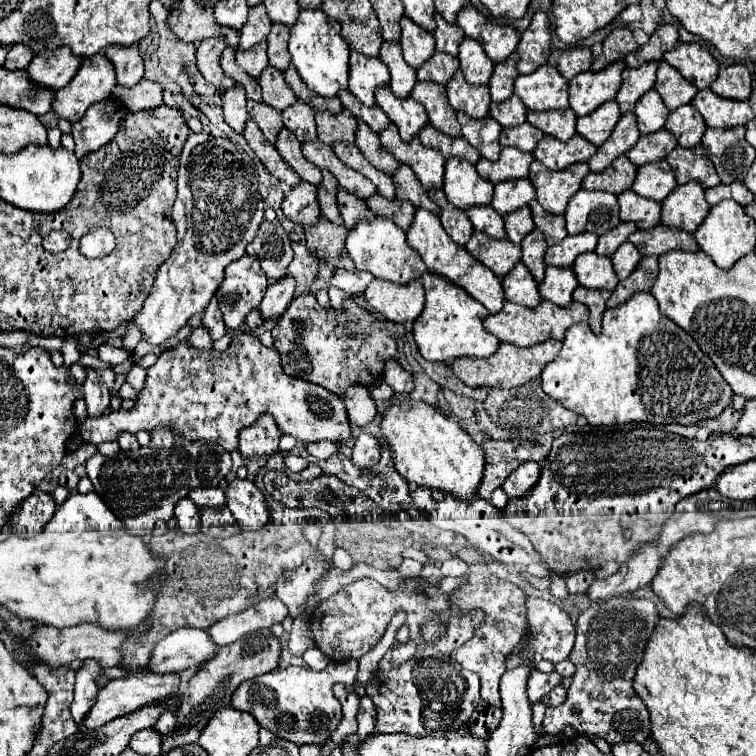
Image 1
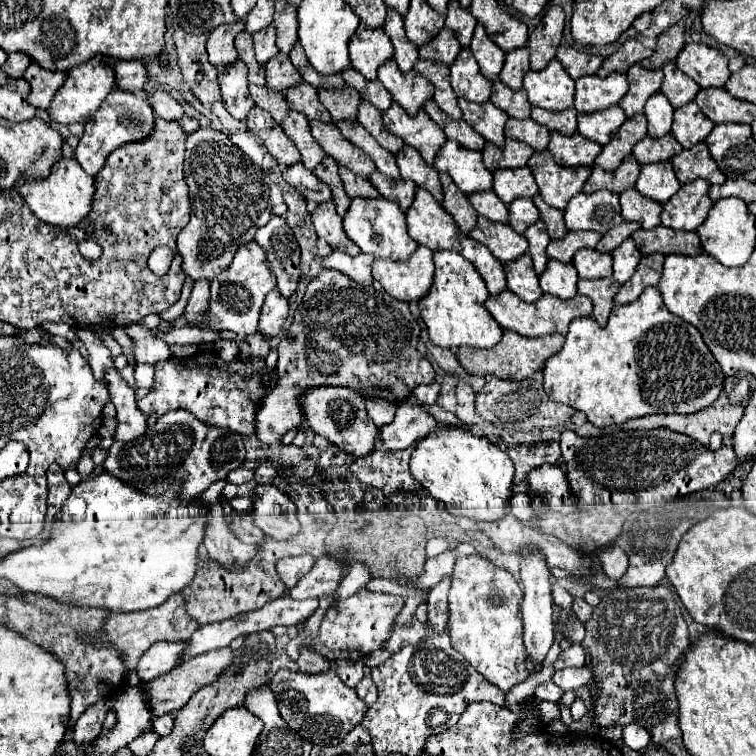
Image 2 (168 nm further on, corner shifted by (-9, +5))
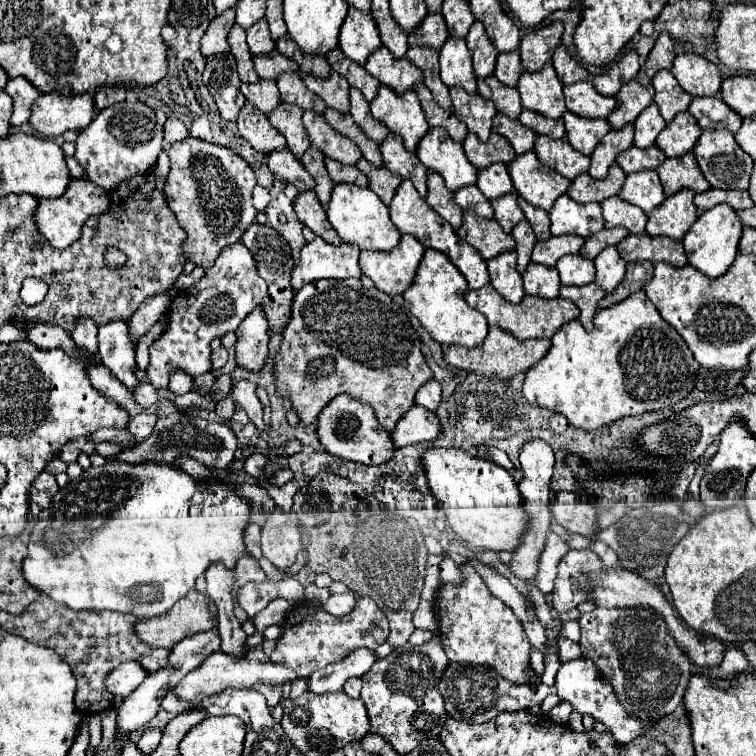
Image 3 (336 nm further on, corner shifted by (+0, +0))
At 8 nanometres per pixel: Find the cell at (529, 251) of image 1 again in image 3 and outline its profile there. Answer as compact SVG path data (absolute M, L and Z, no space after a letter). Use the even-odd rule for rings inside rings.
M520 221L514 231L512 231L512 237L516 239L516 253L518 253L518 273L524 273L528 263L530 263L530 255L532 255L532 249L536 245L536 237L534 237L534 231L530 227L528 221Z

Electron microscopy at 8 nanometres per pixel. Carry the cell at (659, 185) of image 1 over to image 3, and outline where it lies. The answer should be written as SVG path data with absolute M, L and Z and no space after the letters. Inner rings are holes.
M636 171L630 173L618 193L624 201L638 205L640 209L644 209L646 213L656 209L658 205L662 205L662 201L666 199L662 183L658 179L656 171Z

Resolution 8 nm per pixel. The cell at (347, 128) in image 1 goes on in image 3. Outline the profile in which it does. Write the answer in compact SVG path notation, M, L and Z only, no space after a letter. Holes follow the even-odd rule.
M332 71L328 79L314 79L312 75L302 75L302 81L314 95L318 95L326 103L326 107L332 107L344 115L350 111L350 103L348 103L350 85L338 73Z

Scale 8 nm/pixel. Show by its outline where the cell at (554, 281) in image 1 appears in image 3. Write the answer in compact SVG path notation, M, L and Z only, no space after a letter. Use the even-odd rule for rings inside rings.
M530 263L526 273L522 275L524 279L524 291L528 295L538 295L544 299L554 299L558 297L558 289L560 289L560 277L558 271L546 265L538 265L538 263Z

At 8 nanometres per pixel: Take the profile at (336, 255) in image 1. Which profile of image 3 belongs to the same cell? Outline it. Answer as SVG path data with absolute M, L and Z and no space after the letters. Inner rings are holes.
M306 191L306 193L300 193L298 199L294 201L294 211L298 215L298 219L310 227L318 237L322 237L326 243L342 243L342 239L336 235L334 227L328 223L328 217L326 217L326 211L324 207L320 205L320 201L316 199L316 193L314 191Z

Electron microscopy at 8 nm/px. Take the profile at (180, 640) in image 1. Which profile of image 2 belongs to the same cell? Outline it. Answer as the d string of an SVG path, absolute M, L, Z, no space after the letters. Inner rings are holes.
M157 642L137 662L135 672L141 682L151 682L177 666L187 642Z

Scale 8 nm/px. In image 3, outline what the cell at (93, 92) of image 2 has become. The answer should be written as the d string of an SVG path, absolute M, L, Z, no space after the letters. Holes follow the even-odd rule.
M68 87L40 95L32 105L32 127L44 137L62 135L68 129L80 131L94 119L94 97L72 95Z

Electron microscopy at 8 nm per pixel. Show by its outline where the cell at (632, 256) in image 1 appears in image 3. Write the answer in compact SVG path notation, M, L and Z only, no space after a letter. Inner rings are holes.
M608 247L594 259L594 263L596 263L596 283L610 293L624 279L626 261L620 257L616 247Z

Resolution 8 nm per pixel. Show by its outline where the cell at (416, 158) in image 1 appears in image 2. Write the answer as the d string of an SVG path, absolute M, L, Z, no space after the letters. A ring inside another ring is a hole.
M393 102L387 110L383 110L383 122L403 142L411 144L429 164L447 140L443 130L427 116L423 108L415 116L409 116L401 106L397 106L397 102Z

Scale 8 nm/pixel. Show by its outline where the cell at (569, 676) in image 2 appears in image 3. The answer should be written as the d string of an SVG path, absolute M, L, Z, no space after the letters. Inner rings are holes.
M574 659L574 661L568 661L568 663L562 663L560 669L558 669L558 675L556 675L556 691L558 691L558 697L562 701L568 701L574 705L576 711L580 711L582 715L588 713L588 715L594 715L594 719L602 721L608 731L614 735L616 741L620 743L630 743L632 739L640 737L644 733L644 727L646 723L638 721L636 717L630 717L624 707L618 703L614 691L612 691L612 685L598 673L596 665L590 661L590 659Z

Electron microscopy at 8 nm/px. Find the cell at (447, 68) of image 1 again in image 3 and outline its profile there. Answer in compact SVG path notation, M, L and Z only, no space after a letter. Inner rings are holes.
M428 13L428 17L412 33L408 33L408 45L440 51L440 47L444 47L444 43L448 41L448 37L450 35L446 31L444 17L440 13Z

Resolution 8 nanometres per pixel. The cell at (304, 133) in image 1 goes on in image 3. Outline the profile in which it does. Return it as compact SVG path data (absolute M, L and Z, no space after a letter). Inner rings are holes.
M288 71L288 73L280 75L276 79L276 85L280 89L280 95L282 95L284 103L292 103L292 105L298 105L304 111L308 109L308 111L316 111L320 115L326 111L326 105L314 93L310 93L304 87L304 83L302 83L302 79L300 79L298 73Z

